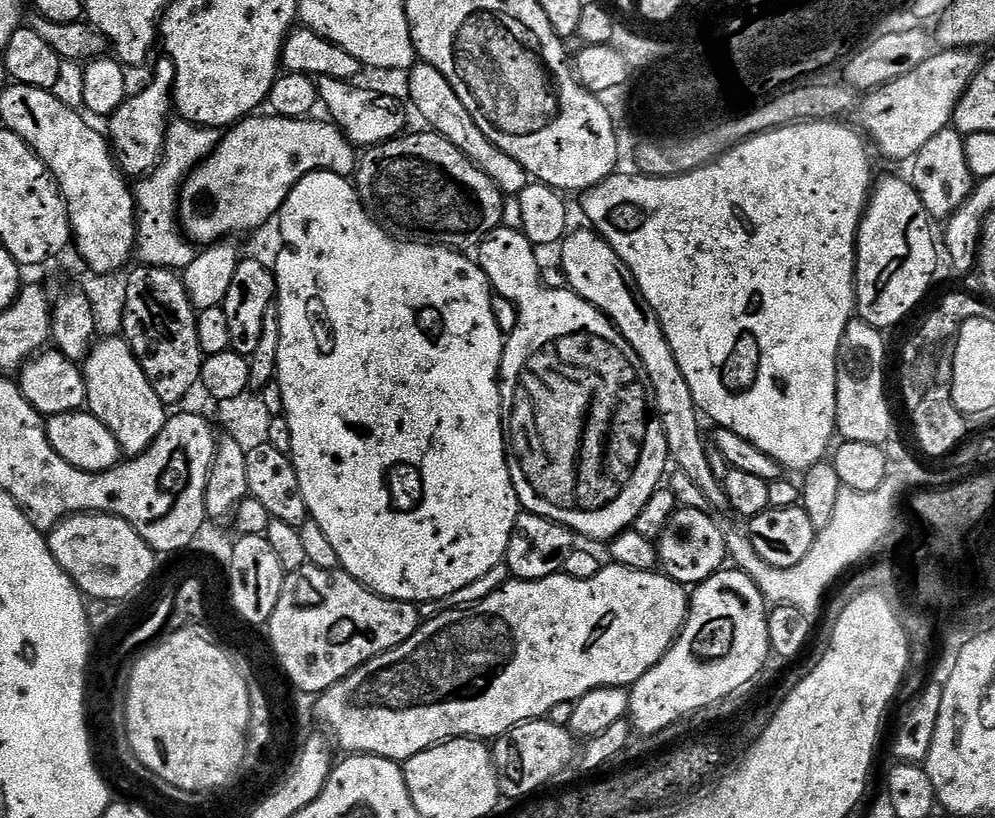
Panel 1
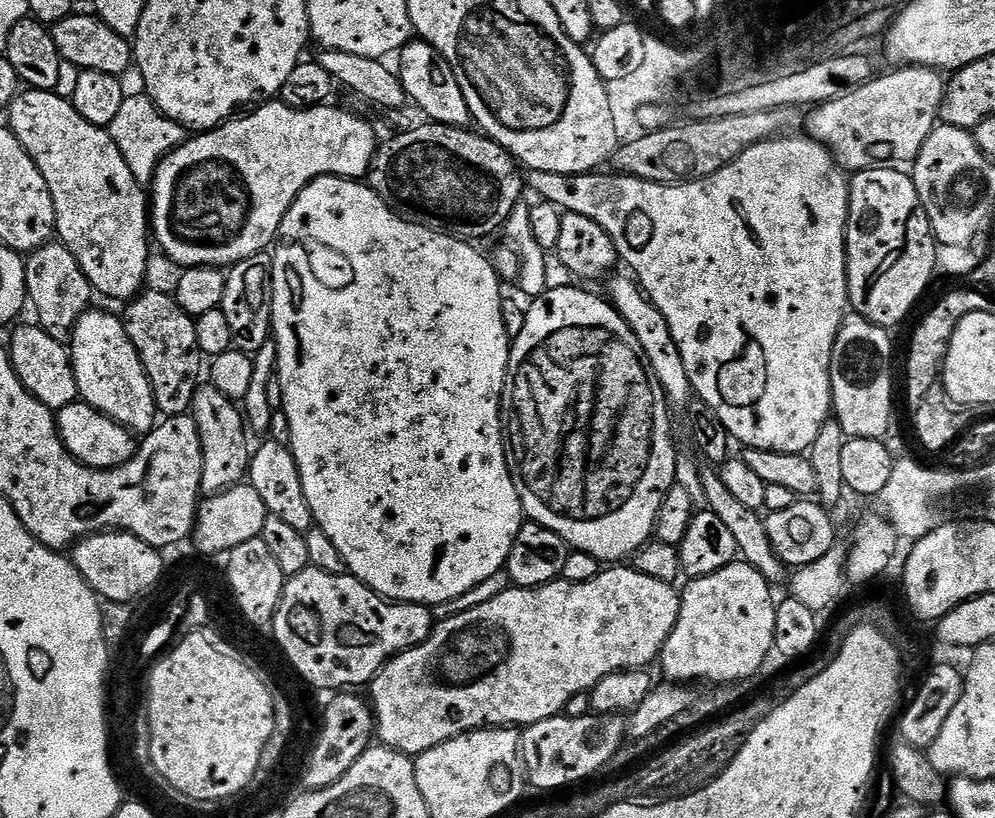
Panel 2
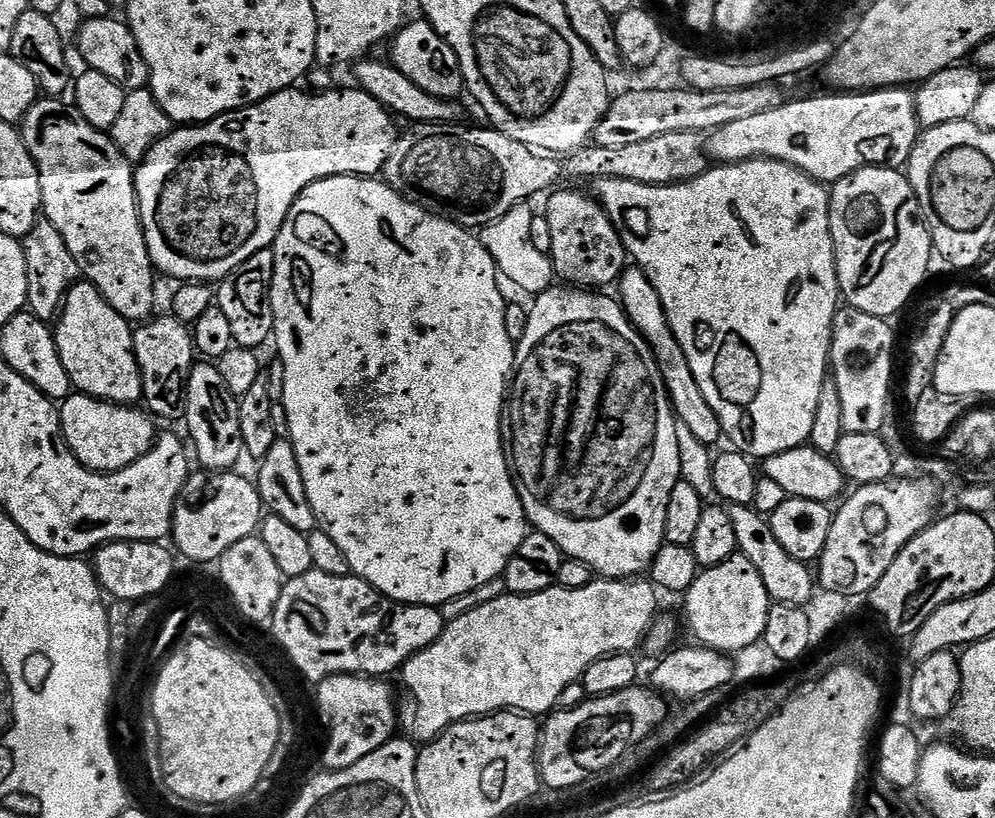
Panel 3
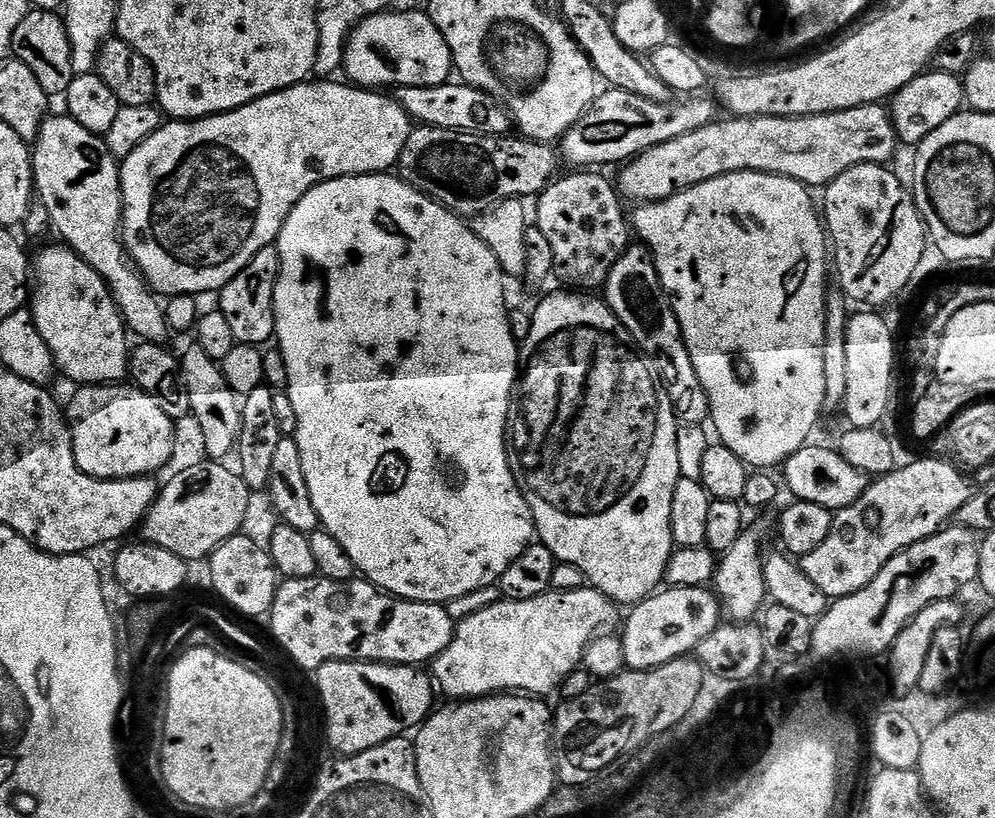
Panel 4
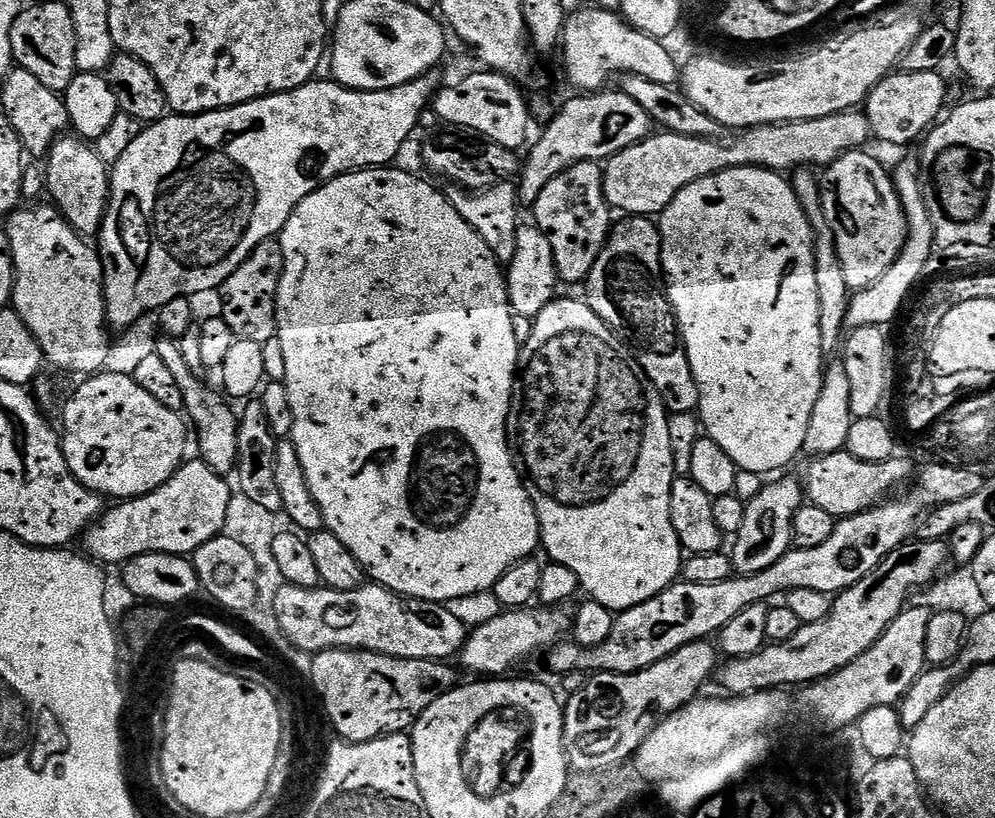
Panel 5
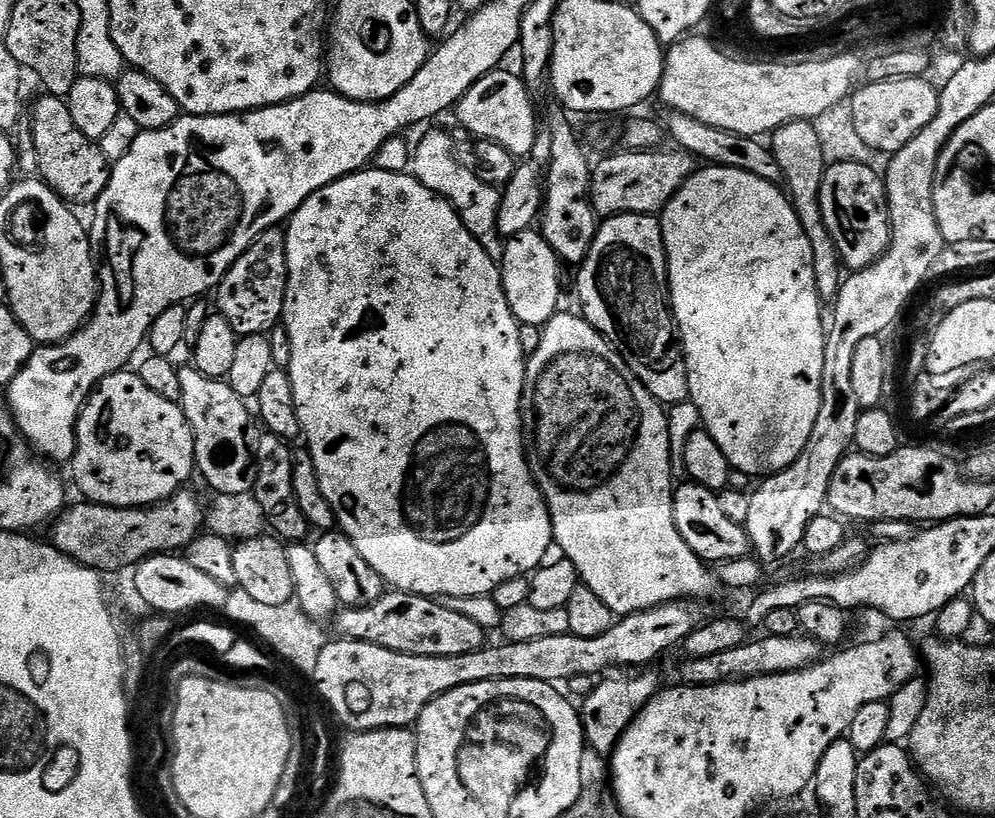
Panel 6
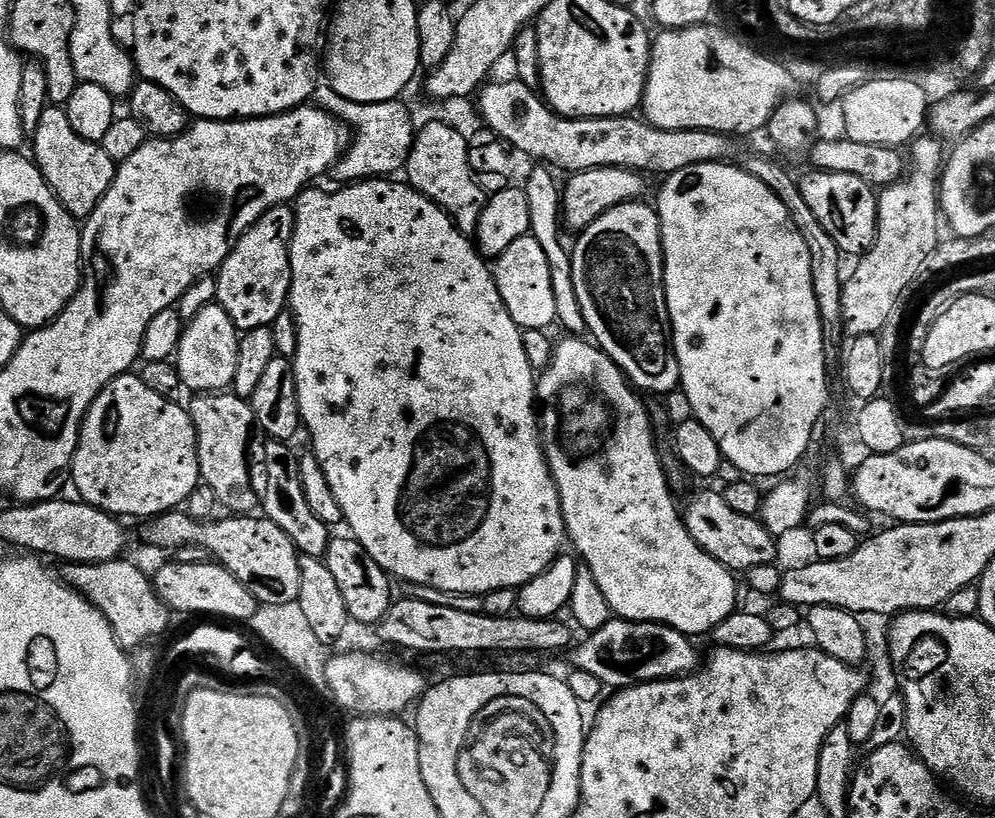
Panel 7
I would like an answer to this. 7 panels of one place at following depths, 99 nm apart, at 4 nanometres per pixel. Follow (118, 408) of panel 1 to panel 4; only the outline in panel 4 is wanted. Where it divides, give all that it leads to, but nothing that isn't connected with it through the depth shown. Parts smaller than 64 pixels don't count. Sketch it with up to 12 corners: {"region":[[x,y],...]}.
{"region":[[56,242],[30,311],[59,375],[119,384],[130,333],[112,291]]}

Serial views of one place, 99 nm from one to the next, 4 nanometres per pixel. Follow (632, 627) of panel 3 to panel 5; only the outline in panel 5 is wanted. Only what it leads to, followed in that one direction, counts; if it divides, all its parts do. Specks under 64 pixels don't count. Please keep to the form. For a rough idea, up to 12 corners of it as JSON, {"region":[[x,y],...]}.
{"region":[[560,606],[504,610],[471,629],[459,653],[480,678],[565,639]]}

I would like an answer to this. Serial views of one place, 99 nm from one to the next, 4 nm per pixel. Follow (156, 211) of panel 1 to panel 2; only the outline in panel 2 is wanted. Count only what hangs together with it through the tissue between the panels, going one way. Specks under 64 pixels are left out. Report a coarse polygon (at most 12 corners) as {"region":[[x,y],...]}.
{"region":[[125,95],[106,130],[130,174],[151,185],[184,125],[148,95]]}

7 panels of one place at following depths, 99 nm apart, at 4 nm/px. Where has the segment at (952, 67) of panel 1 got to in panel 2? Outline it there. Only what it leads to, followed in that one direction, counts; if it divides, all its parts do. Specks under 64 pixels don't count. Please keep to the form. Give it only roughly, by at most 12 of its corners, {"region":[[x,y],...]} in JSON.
{"region":[[904,66],[807,113],[849,173],[911,165],[946,87]]}

